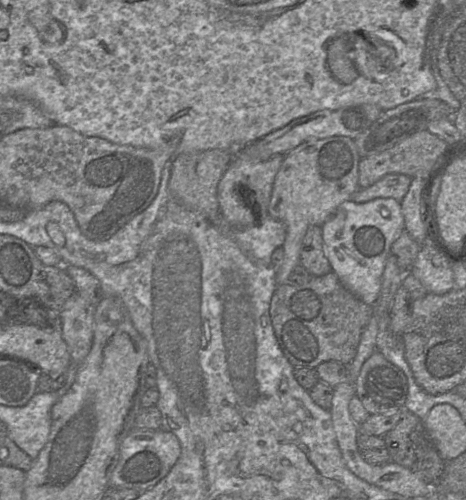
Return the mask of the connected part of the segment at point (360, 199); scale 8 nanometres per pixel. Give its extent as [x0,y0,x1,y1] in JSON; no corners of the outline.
[351,174,412,203]

